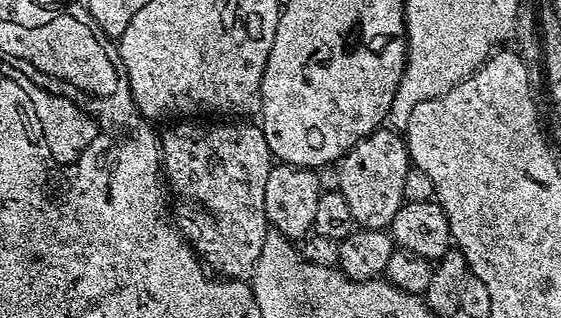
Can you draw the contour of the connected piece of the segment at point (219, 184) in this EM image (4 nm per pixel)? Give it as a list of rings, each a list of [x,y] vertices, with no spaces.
[[[175,122],[175,125],[172,126],[171,129],[168,130],[167,133],[162,133],[161,136],[161,168],[165,173],[165,184],[169,189],[170,195],[174,197],[173,200],[173,223],[176,228],[179,229],[180,232],[183,233],[183,237],[187,239],[188,244],[191,245],[192,248],[195,249],[196,256],[200,258],[208,258],[207,256],[212,256],[215,260],[220,260],[223,263],[223,272],[222,275],[227,278],[238,278],[241,280],[250,281],[251,275],[255,272],[255,267],[257,266],[257,258],[261,256],[261,246],[265,242],[265,238],[269,235],[269,225],[267,222],[267,215],[265,214],[265,182],[269,178],[269,170],[273,166],[273,157],[271,155],[271,151],[269,150],[269,146],[265,142],[265,134],[263,133],[262,127],[258,123],[251,124],[255,122]]]

